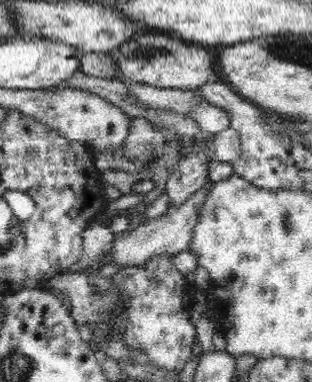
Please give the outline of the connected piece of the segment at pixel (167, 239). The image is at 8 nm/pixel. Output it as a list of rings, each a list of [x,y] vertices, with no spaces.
[[[208,179],[184,203],[170,207],[163,216],[147,220],[139,224],[137,228],[130,231],[127,230],[123,234],[115,234],[117,235],[117,240],[113,244],[113,250],[107,254],[109,261],[111,263],[117,263],[119,266],[123,265],[123,267],[139,266],[147,262],[147,260],[151,260],[151,258],[161,256],[171,257],[182,250],[189,249],[191,240],[193,240],[193,228],[195,228],[195,224],[199,220],[201,206],[205,206],[205,200],[211,194],[213,184],[215,184],[215,181]]]

